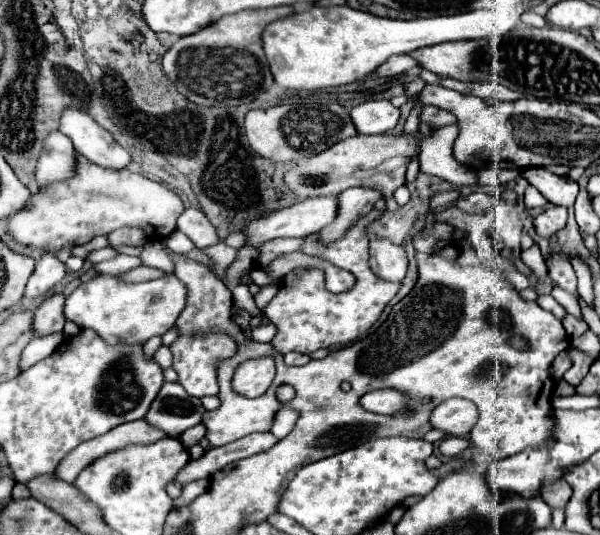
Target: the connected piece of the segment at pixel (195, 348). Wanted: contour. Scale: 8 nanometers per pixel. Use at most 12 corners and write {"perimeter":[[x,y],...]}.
{"perimeter":[[226,333],[180,335],[170,351],[178,383],[218,395],[216,361],[237,344]]}

